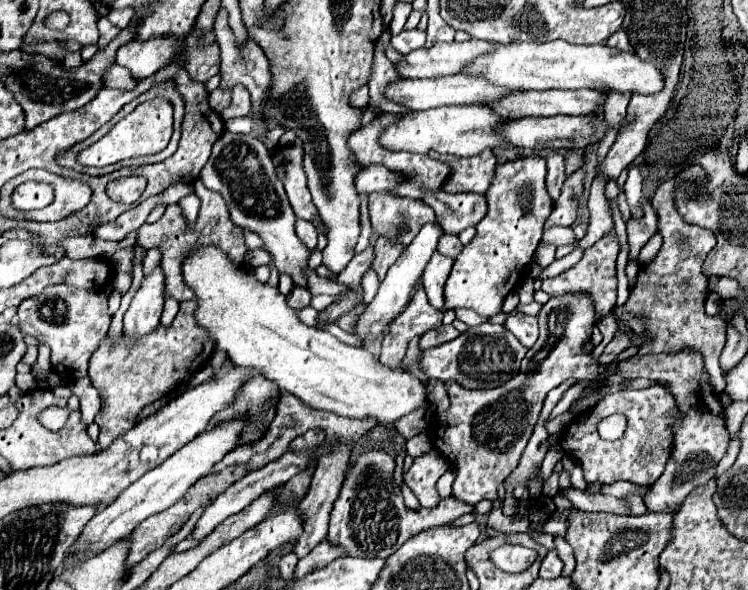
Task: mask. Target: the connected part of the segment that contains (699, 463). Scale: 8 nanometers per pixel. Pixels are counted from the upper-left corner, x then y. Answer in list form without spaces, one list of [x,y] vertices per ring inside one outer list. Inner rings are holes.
[[[682,348],[678,352],[664,352],[664,354],[646,354],[646,356],[636,354],[628,360],[618,362],[616,366],[616,374],[624,378],[640,376],[650,378],[654,382],[664,382],[670,388],[676,400],[676,408],[682,414],[680,418],[674,420],[672,426],[674,444],[666,468],[662,476],[644,494],[644,504],[648,512],[664,512],[666,508],[678,508],[694,488],[714,478],[714,468],[728,450],[730,434],[724,420],[724,408],[720,398],[714,394],[703,358],[700,352],[692,348]]]

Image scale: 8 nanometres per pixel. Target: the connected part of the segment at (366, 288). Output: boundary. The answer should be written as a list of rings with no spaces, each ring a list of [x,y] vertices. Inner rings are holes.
[[[370,268],[365,275],[362,278],[362,288],[363,288],[363,303],[368,304],[370,303],[374,296],[376,295],[376,292],[378,290],[380,281],[378,279],[378,276],[373,268]]]

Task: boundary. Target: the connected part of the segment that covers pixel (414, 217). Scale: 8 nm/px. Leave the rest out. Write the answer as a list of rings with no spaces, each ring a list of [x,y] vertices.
[[[382,192],[368,196],[368,212],[372,230],[402,246],[412,242],[422,224],[434,220],[434,210],[428,204],[400,196],[382,196]]]

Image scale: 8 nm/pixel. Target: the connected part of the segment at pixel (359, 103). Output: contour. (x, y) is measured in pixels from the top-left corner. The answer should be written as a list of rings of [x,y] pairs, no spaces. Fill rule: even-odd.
[[[360,86],[350,94],[350,106],[352,108],[364,108],[368,104],[368,86]]]

